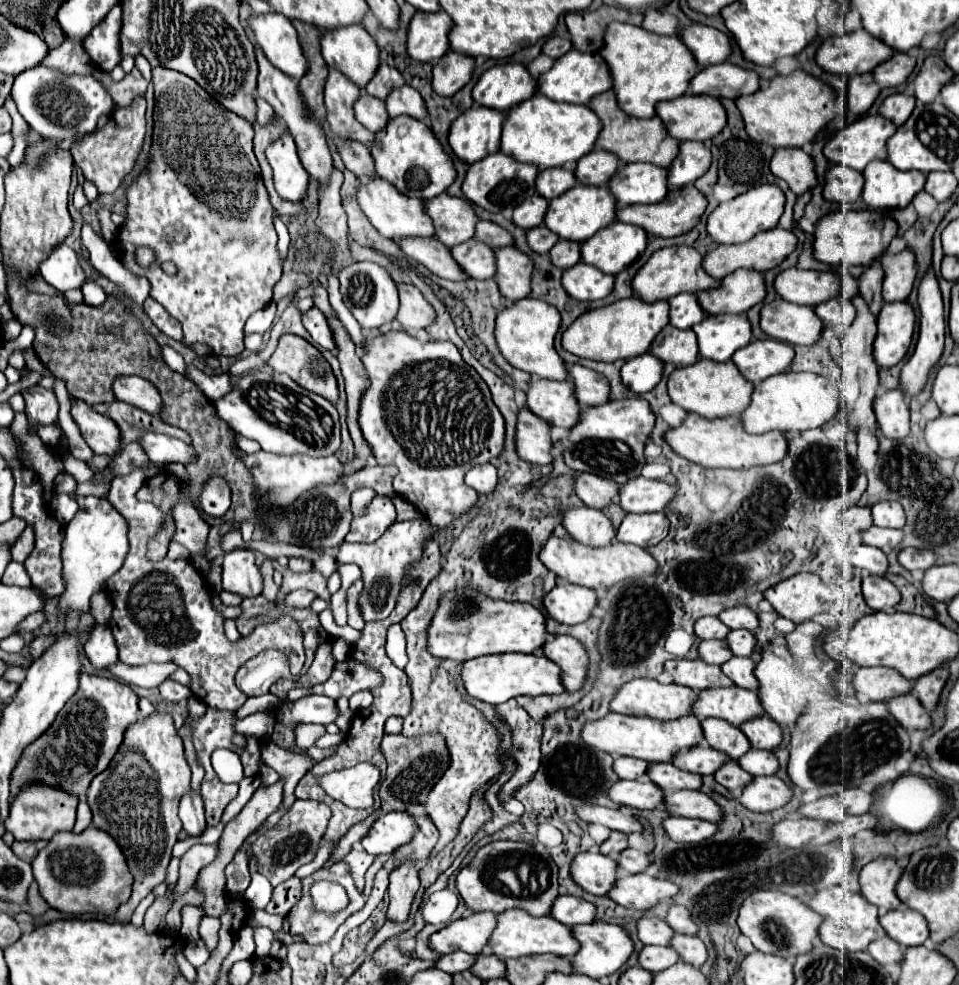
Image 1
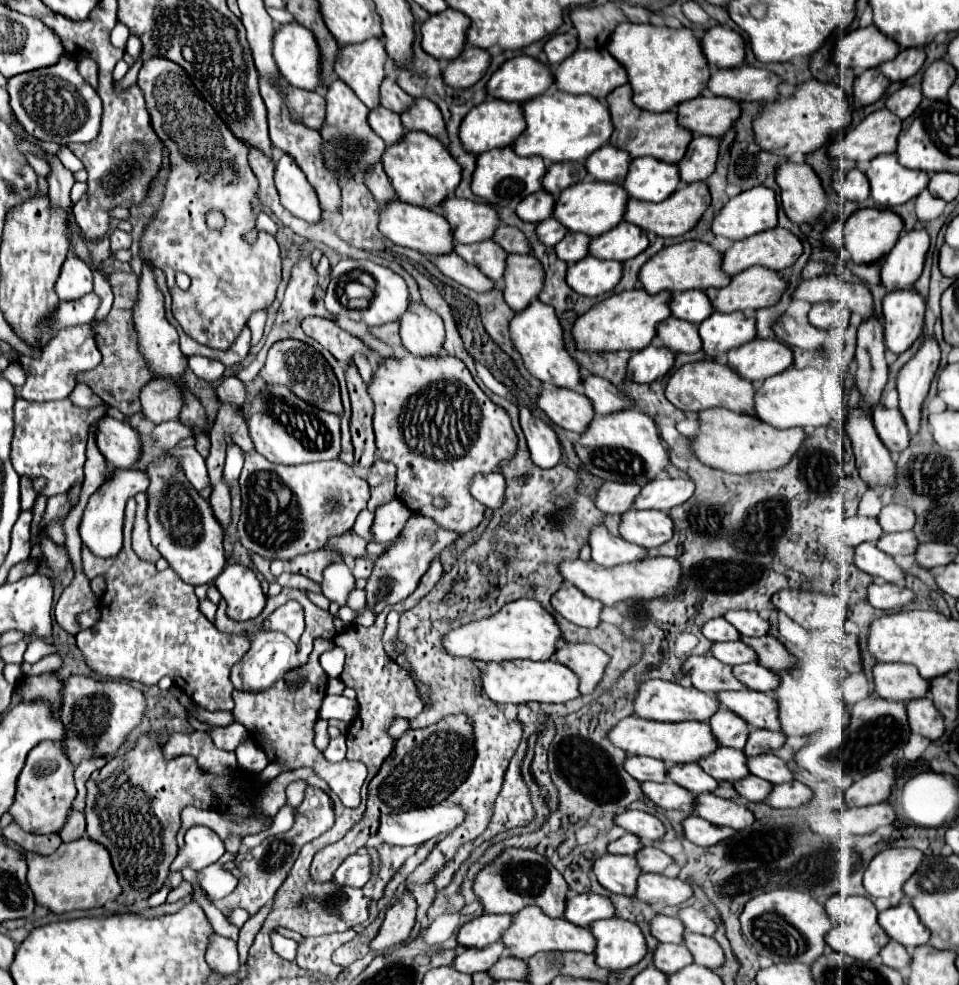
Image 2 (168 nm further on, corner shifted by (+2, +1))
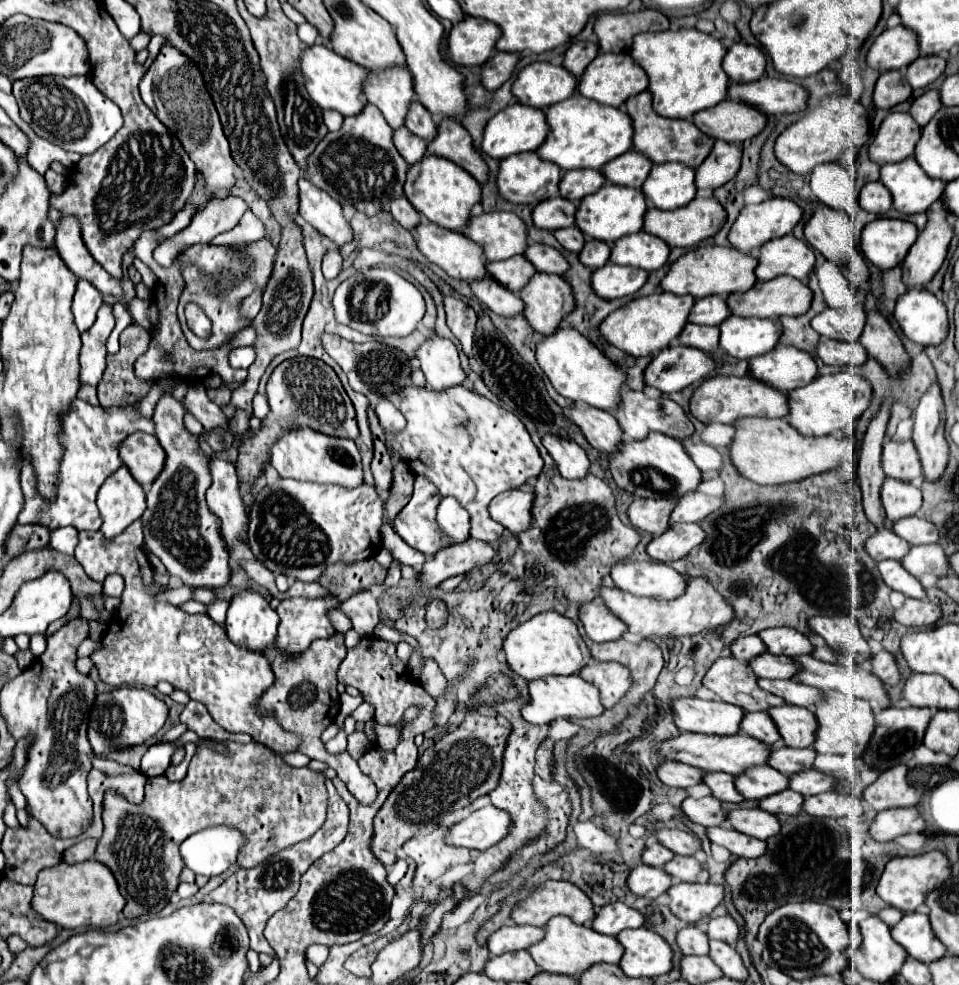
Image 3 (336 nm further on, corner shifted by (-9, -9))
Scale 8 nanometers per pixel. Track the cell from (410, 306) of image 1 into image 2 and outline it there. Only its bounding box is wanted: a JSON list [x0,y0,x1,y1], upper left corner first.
[400,304,444,356]

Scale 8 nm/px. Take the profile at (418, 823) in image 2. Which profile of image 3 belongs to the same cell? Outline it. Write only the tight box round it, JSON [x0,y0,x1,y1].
[445,806,511,850]

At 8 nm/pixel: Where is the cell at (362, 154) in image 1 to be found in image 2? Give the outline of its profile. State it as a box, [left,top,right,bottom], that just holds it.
[364,164,398,206]

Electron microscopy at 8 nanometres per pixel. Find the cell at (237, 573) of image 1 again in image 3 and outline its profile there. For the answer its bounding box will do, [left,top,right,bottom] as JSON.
[227,590,279,652]

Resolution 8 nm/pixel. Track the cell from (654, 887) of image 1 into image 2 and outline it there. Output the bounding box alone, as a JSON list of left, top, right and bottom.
[636,874,692,906]

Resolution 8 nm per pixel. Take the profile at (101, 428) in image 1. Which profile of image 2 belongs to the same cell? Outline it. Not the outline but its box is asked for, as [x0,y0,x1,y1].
[96,416,140,468]

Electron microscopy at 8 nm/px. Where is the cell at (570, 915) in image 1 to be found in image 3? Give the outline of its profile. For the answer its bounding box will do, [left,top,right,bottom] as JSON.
[591,902,643,936]

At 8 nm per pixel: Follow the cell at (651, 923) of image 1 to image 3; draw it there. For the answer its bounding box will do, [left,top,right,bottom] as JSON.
[677,926,709,954]

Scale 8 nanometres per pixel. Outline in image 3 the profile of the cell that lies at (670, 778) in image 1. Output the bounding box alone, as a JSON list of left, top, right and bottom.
[703,772,743,802]

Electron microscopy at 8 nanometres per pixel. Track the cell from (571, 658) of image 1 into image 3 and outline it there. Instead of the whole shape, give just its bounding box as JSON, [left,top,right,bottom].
[579,660,631,708]

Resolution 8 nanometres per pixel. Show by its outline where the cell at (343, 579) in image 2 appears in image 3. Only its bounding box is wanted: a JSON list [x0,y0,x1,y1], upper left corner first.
[339,590,379,636]

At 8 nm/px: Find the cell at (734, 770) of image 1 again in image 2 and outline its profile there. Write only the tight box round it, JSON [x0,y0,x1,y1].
[734,776,774,802]

